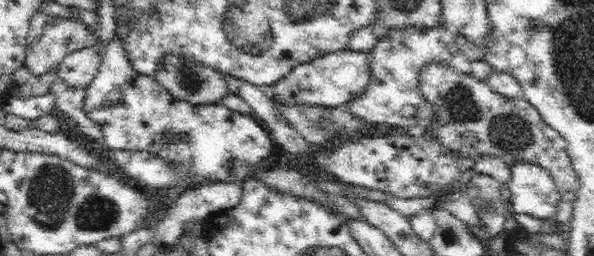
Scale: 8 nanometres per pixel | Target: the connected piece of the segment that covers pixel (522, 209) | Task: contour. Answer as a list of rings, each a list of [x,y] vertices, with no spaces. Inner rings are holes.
[[[523,161],[510,166],[510,202],[515,213],[525,213],[531,218],[552,220],[560,203],[559,190],[551,173],[540,171]]]

